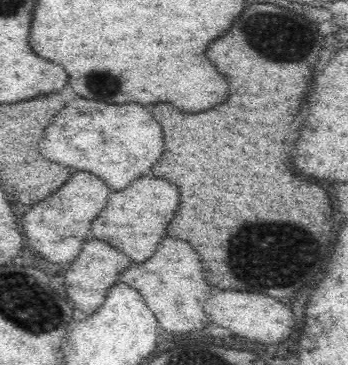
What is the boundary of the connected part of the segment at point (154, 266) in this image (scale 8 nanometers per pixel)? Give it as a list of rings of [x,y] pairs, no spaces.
[[[164,237],[158,243],[154,255],[144,263],[136,263],[134,267],[126,269],[120,281],[142,293],[146,305],[156,315],[164,331],[188,333],[188,331],[200,331],[210,321],[202,305],[206,303],[206,299],[212,297],[212,287],[202,277],[204,277],[202,261],[198,253],[186,241]]]

